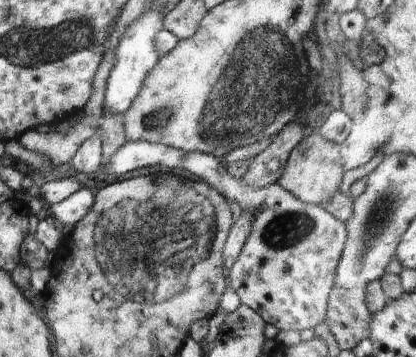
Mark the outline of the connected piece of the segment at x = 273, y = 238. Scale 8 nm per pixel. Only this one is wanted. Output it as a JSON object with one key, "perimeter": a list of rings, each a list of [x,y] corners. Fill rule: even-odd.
{"perimeter":[[[199,151],[185,152],[183,169],[204,180],[213,189],[217,189],[228,203],[231,201],[239,203],[241,210],[248,211],[254,217],[251,234],[247,237],[237,262],[229,271],[231,288],[235,290],[240,303],[255,311],[265,324],[271,324],[279,331],[300,332],[304,329],[314,329],[325,321],[329,295],[346,241],[347,229],[344,223],[322,206],[303,203],[295,195],[282,189],[278,182],[261,189],[243,185],[241,180],[229,174],[226,166],[212,154]]]}

